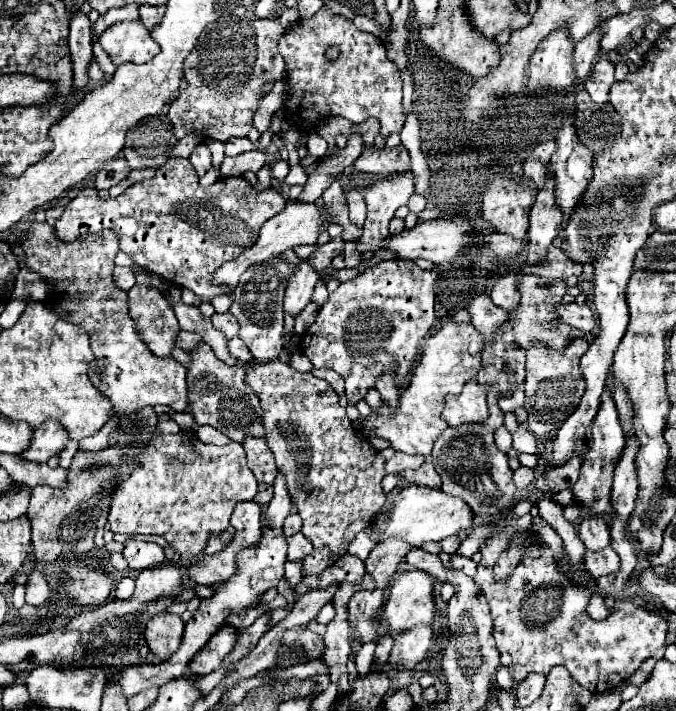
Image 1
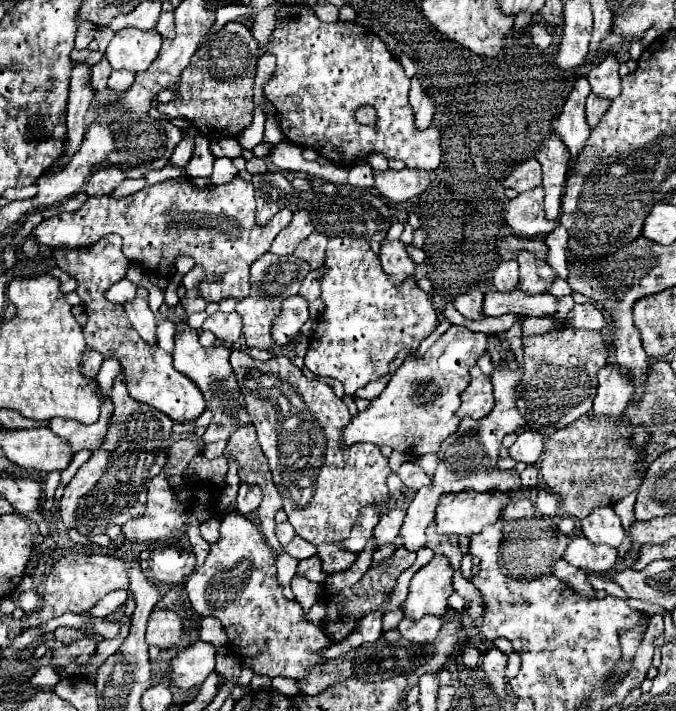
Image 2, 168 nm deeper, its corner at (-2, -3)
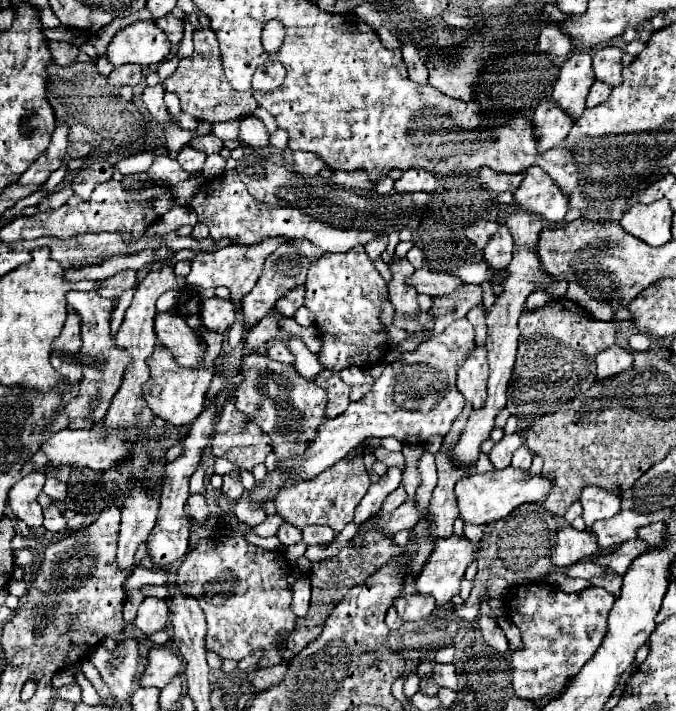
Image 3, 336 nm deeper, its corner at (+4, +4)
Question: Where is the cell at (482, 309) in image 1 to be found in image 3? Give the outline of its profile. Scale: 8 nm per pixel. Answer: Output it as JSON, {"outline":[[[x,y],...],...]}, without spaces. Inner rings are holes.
{"outline":[[[419,268],[409,276],[407,280],[409,286],[413,286],[419,294],[429,294],[429,296],[447,296],[455,288],[461,286],[461,280],[443,272],[433,272],[429,268]]]}

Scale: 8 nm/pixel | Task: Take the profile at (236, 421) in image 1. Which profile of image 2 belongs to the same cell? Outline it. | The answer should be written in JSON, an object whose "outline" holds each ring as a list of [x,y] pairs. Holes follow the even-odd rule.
{"outline":[[[187,329],[181,335],[175,337],[175,349],[173,349],[173,365],[177,371],[187,375],[203,393],[207,409],[213,413],[211,423],[207,425],[207,431],[203,435],[203,443],[211,441],[227,441],[231,433],[237,431],[239,425],[253,425],[251,415],[247,415],[247,409],[243,407],[243,393],[239,391],[235,373],[229,365],[229,351],[227,347],[211,347],[205,349],[199,345],[199,337],[195,329]]]}

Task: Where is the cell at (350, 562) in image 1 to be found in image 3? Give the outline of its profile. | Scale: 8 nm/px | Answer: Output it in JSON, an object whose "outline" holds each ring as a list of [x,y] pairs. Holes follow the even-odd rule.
{"outline":[[[309,526],[301,532],[305,544],[331,544],[335,538],[335,532],[329,526]]]}

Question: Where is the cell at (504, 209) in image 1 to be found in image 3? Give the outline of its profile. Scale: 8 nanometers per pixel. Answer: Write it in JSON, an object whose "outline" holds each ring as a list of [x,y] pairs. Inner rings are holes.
{"outline":[[[539,166],[525,170],[525,180],[515,190],[515,200],[523,210],[541,214],[549,222],[561,222],[569,210],[569,194],[553,184],[551,176]]]}

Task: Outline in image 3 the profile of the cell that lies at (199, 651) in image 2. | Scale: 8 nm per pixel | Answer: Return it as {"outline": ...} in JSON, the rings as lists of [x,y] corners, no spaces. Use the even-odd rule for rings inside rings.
{"outline":[[[151,648],[147,654],[147,666],[145,672],[141,676],[141,686],[155,686],[155,688],[163,688],[171,678],[179,676],[185,672],[183,660],[167,650],[167,648]]]}

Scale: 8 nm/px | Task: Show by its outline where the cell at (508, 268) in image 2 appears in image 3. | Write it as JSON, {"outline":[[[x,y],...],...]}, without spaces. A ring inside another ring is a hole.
{"outline":[[[503,224],[489,238],[489,244],[485,248],[485,262],[495,270],[503,270],[509,266],[511,254],[513,254],[513,238],[509,236],[509,228]]]}

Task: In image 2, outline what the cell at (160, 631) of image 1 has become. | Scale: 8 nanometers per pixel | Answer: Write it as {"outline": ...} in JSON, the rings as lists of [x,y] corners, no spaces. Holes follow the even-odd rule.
{"outline":[[[161,609],[161,611],[153,611],[153,615],[149,617],[147,635],[145,635],[149,645],[171,649],[181,641],[183,635],[185,635],[183,619],[175,611]]]}

